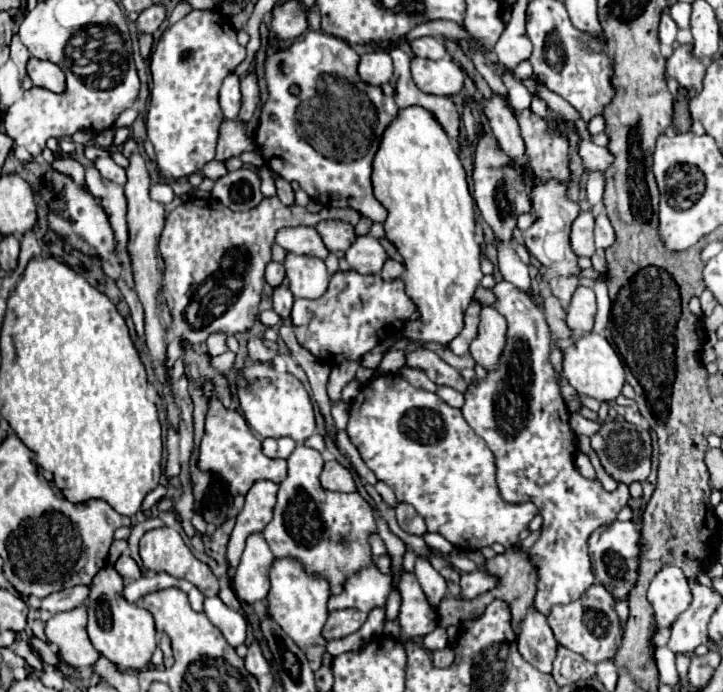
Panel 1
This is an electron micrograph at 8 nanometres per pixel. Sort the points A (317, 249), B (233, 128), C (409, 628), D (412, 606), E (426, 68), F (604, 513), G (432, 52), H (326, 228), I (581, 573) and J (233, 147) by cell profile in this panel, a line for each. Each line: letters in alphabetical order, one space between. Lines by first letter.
A
B J
C D
E
F I
G
H

